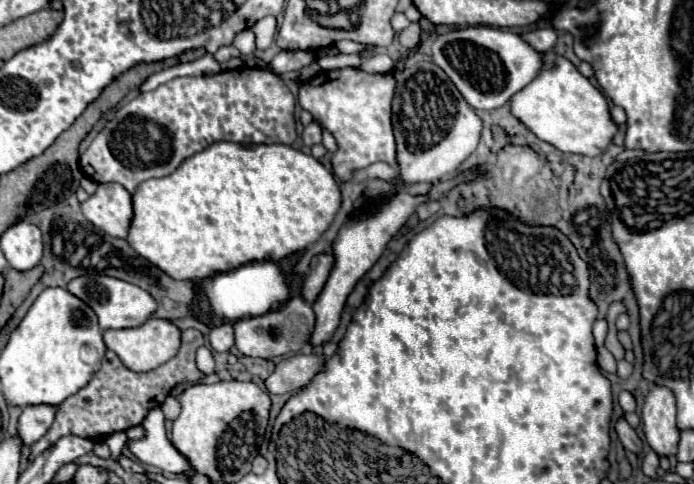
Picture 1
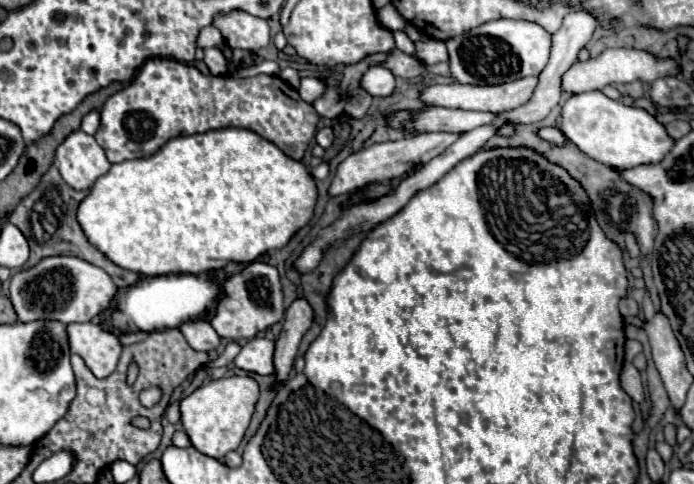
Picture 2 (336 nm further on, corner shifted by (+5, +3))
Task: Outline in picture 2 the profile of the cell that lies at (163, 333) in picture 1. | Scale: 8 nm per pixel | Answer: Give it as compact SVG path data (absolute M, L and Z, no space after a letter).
M66 324L70 352L78 354L96 378L106 378L116 370L122 346L118 338L98 324Z

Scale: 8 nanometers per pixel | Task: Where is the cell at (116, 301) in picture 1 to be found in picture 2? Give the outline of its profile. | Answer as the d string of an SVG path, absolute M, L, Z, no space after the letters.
M48 256L36 266L20 270L10 276L8 298L18 314L20 322L34 320L58 320L62 324L88 322L110 306L116 294L112 278L98 266L76 256Z

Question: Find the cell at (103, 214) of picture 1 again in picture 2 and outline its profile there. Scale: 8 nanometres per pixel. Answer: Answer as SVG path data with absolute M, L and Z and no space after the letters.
M82 130L72 132L56 148L54 164L58 166L62 178L76 190L90 188L110 168L104 150L90 134Z

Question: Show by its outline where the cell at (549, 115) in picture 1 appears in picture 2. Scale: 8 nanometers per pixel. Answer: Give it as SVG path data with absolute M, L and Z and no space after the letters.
M602 92L572 96L562 108L560 130L590 158L618 170L636 168L640 164L660 164L676 142L666 132L664 124L660 124L650 112L644 108L624 106L620 100L610 100Z

